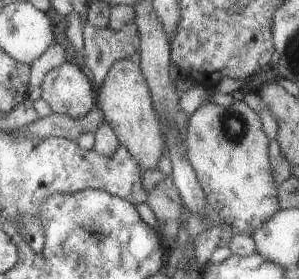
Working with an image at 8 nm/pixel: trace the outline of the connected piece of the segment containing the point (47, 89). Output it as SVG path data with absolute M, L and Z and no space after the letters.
M64 62L47 71L40 84L40 98L53 114L80 118L94 107L93 89L77 65Z

